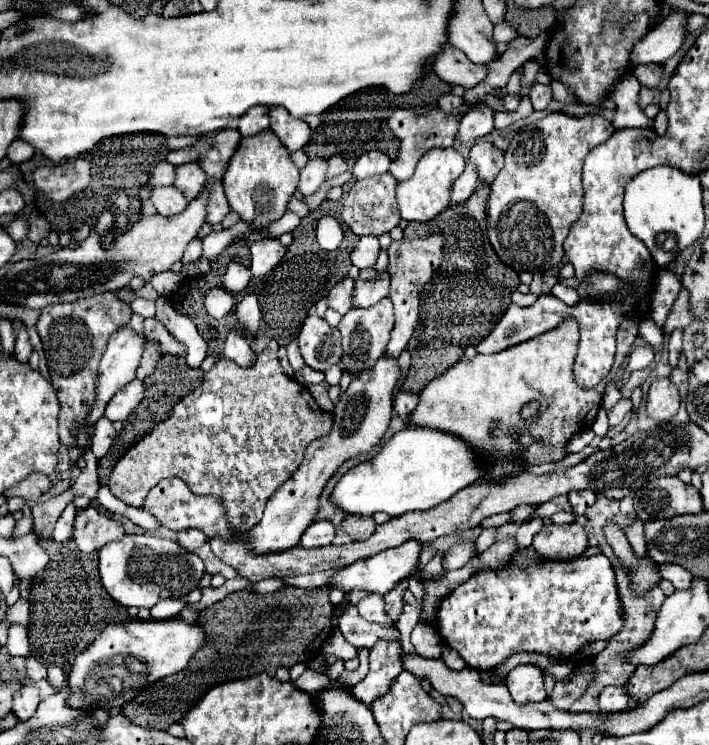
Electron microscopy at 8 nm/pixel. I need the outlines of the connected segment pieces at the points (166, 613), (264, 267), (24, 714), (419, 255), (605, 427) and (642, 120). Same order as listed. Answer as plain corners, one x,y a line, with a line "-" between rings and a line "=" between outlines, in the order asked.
165,600
165,602
157,604
157,614
155,614
155,610
151,610
151,616
153,618
173,618
181,612
183,606
185,606
183,600
=
261,238
261,240
255,240
255,242
245,240
243,244
245,244
245,248
249,250
249,256
251,256
251,268
249,270
257,278
271,272
287,252
287,248
277,238
=
25,684
15,696
13,696
13,714
23,722
29,720
35,714
35,708
39,704
39,690
33,684
=
431,232
423,238
403,238
397,242
391,242
387,254
389,254
389,276
391,276
391,292
389,298
395,306
395,328
391,332
391,340
387,344
387,356
399,358
401,350
407,346
417,322
419,322
419,298
423,292
423,286
433,278
433,272
443,262
443,250
445,250
445,238
443,232
=
601,408
601,410
597,412
595,424
593,424
593,432
595,432
597,436
605,436
608,430
609,430
608,415
607,412
605,412
605,408
=
633,74
621,82
621,86
613,88
611,100
617,104
617,114
613,120
615,128
651,128
653,120
649,119
643,110
637,106
637,96
639,96
641,84

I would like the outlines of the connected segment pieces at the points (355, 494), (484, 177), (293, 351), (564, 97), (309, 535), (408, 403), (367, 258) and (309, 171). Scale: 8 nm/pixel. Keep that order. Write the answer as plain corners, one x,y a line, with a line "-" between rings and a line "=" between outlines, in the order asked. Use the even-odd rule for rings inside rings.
409,426
393,434
377,456
343,474
331,492
329,502
345,514
373,516
375,512
385,512
389,516
403,516
445,502
477,478
481,478
477,454
473,454
473,450
469,450
459,438
441,434
439,430
=
479,140
477,144
471,146
467,162
477,168
479,184
485,186
485,184
491,184
495,180
495,174
503,168
505,152
499,150
499,148
495,148
487,140
=
297,340
289,342
289,346
287,346
287,356
289,356
289,362
291,362
291,366
293,366
295,370
299,370
299,368
305,366
305,362
303,362
303,358
301,358
301,354
299,354
=
553,80
549,86
551,86
551,90
553,90
553,98
555,98
555,100
561,100
561,102
575,102
573,94
571,94
561,82
=
319,520
313,522
301,536
299,546
303,548
319,548
319,546
329,546
335,536
335,528
329,520
=
399,392
397,398
393,400
393,410
395,410
401,418
407,418
407,414
415,410
417,402
419,402
417,394
411,394
411,392
=
363,236
351,252
351,262
357,268
369,268
369,266
375,266
377,254
379,254
379,238
377,236
=
313,158
309,160
309,164
301,170
301,178
299,178
299,186
297,190
303,196
311,196
319,190
321,184
327,182
327,160
323,158

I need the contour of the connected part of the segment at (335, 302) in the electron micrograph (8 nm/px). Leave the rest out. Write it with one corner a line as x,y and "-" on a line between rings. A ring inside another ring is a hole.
347,276
343,282
333,286
333,290
327,294
327,306
339,312
341,316
345,316
353,308
353,298
355,298
353,288
355,288
355,282
353,278

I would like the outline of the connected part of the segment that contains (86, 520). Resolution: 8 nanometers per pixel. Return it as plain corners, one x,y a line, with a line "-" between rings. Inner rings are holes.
89,506
77,512
73,540
77,542
81,552
97,552
105,544
121,540
123,536
123,524
107,514
101,514
97,508

